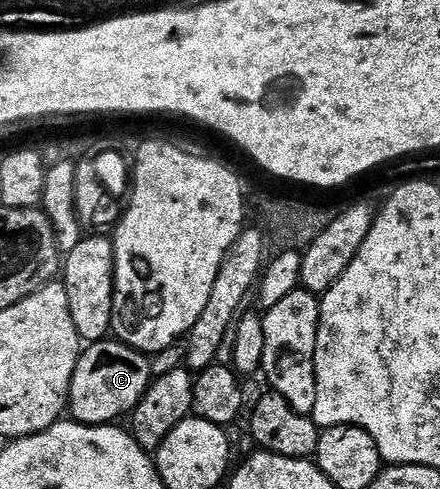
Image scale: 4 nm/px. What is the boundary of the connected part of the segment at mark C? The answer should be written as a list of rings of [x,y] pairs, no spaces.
[[[118,340],[90,343],[80,353],[79,363],[73,372],[69,414],[84,426],[105,426],[126,419],[151,387],[152,359]]]

